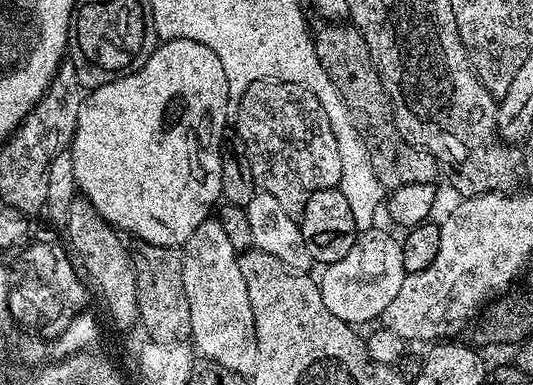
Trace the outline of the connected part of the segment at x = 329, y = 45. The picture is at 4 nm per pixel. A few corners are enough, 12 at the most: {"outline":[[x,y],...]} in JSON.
{"outline":[[315,31],[338,88],[389,191],[435,183],[436,158],[402,140],[362,32]]}

